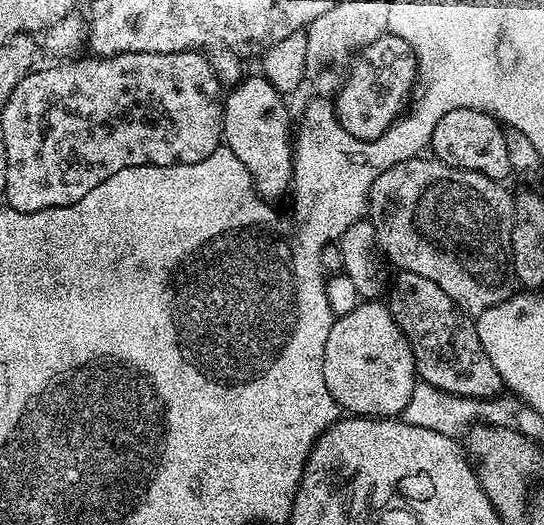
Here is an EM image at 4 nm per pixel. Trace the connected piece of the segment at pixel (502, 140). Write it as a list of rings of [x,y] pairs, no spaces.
[[[458,108],[448,112],[448,116],[444,116],[440,124],[436,124],[436,132],[432,134],[429,149],[439,162],[461,170],[480,172],[495,180],[506,180],[512,174],[508,164],[508,144],[503,124],[479,110]]]

